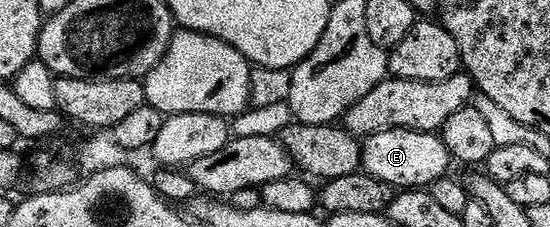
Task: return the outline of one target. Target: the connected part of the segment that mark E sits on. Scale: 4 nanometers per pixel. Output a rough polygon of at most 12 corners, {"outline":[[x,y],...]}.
{"outline":[[429,131],[362,140],[362,170],[396,189],[430,188],[453,160]]}

